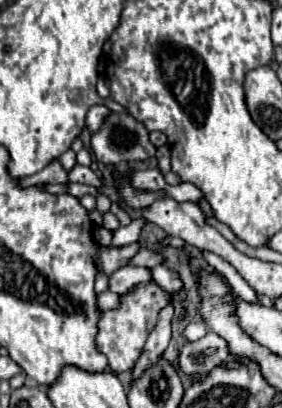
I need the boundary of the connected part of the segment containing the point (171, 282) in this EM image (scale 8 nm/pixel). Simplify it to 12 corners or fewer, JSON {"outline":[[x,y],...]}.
{"outline":[[164,265],[152,269],[154,279],[162,289],[178,293],[182,281]]}

